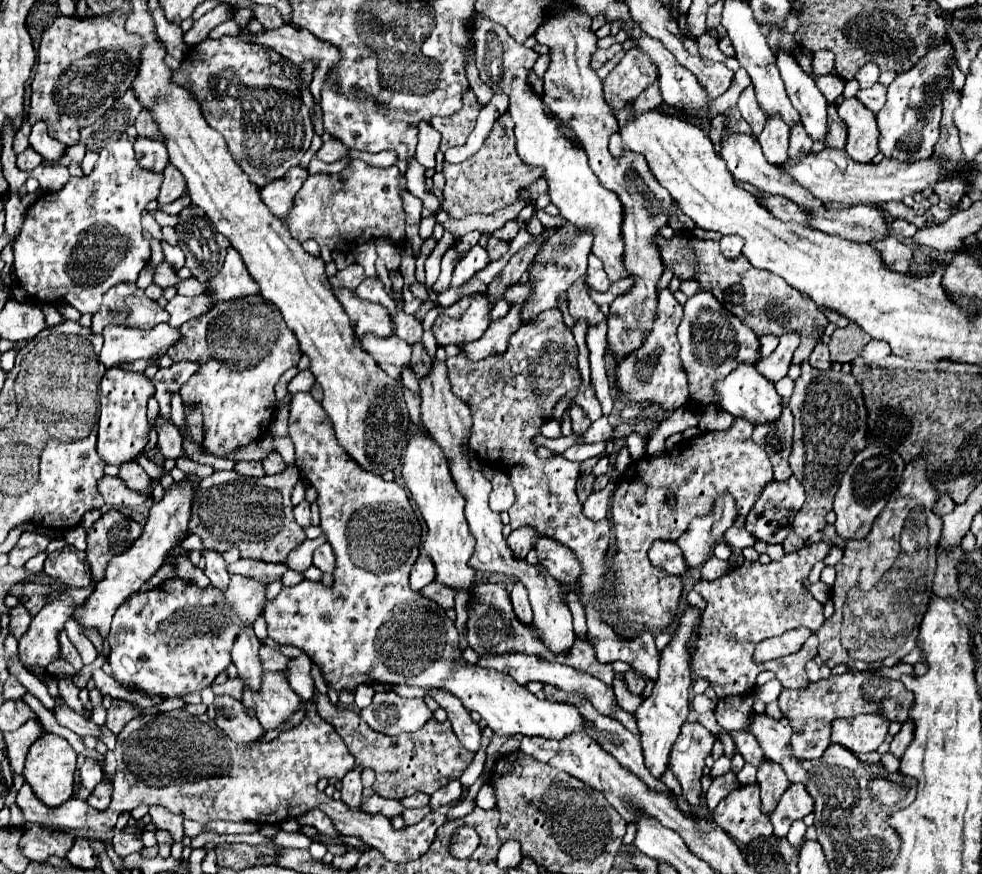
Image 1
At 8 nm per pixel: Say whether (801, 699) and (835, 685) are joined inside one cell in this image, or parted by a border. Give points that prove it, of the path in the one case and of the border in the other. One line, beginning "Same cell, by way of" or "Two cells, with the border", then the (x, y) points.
Same cell, by way of (818, 694)

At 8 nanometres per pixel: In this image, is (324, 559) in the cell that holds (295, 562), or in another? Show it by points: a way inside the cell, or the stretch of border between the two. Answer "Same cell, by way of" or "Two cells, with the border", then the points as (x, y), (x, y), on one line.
Two cells, with the border (312, 565), (311, 555), (314, 553), (314, 550), (317, 550), (320, 544), (327, 543)

